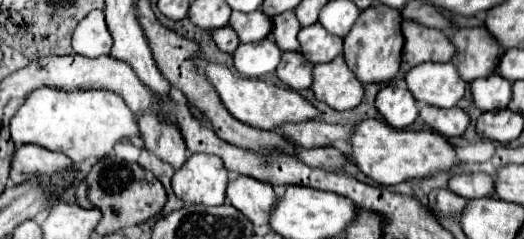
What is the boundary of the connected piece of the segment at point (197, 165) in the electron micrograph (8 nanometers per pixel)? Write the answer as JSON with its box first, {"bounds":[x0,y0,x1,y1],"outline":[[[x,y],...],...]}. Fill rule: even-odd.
{"bounds":[171,154,227,206],"outline":[[[191,154],[171,178],[173,192],[183,202],[219,206],[225,200],[227,170],[221,158],[211,154]]]}

